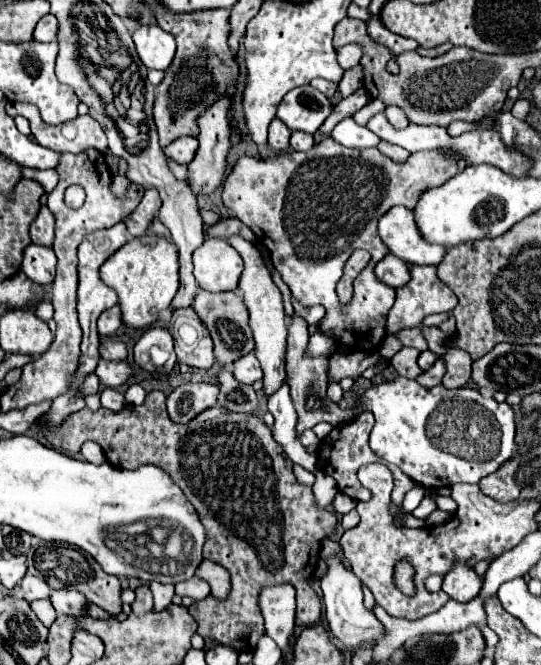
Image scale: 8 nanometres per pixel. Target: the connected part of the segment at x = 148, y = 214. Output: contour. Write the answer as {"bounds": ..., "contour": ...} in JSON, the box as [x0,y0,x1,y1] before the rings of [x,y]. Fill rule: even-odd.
{"bounds":[126,190,160,236],"contour":[[[146,190],[140,204],[136,206],[136,210],[128,216],[126,220],[126,226],[128,226],[128,232],[132,236],[142,236],[148,232],[148,226],[152,224],[154,220],[154,214],[158,212],[160,208],[160,198],[154,190]]]}

